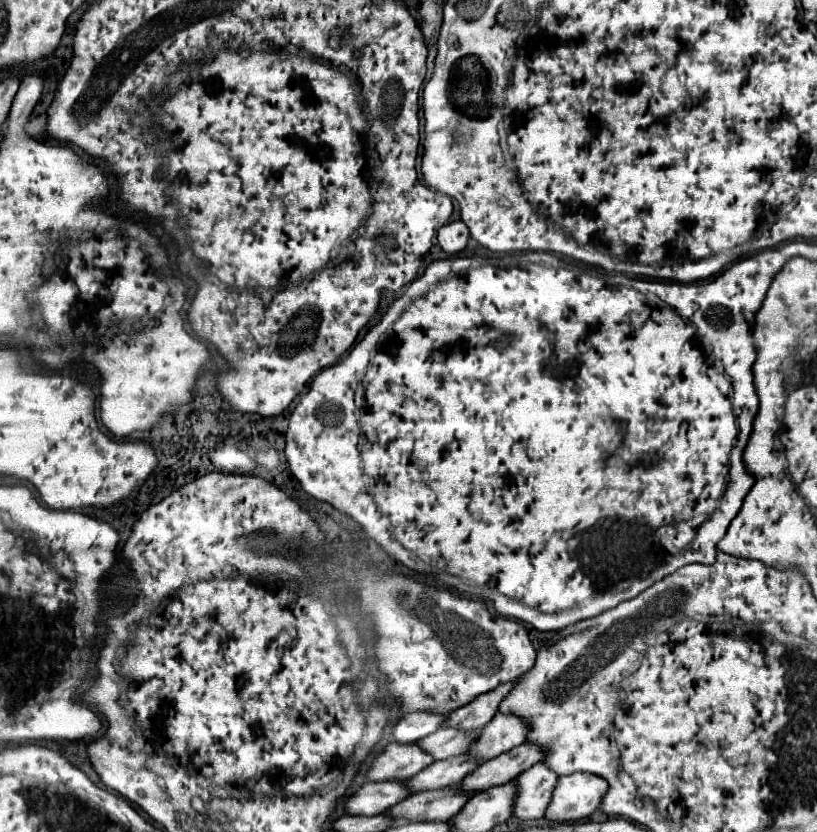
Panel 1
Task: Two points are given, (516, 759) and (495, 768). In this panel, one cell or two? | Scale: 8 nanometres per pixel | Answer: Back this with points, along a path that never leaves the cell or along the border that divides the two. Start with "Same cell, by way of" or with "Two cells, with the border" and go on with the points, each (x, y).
Same cell, by way of (506, 768)

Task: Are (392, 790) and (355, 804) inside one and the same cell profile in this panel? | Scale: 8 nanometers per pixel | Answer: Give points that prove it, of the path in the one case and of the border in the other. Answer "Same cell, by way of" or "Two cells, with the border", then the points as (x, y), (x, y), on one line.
Same cell, by way of (393, 797)

